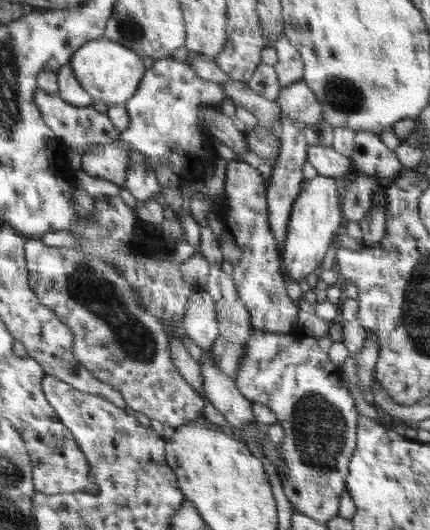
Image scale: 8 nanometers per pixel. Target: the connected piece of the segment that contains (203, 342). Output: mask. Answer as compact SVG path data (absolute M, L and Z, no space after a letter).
M196 289L187 302L183 331L193 344L209 350L218 337L215 300L206 290Z

